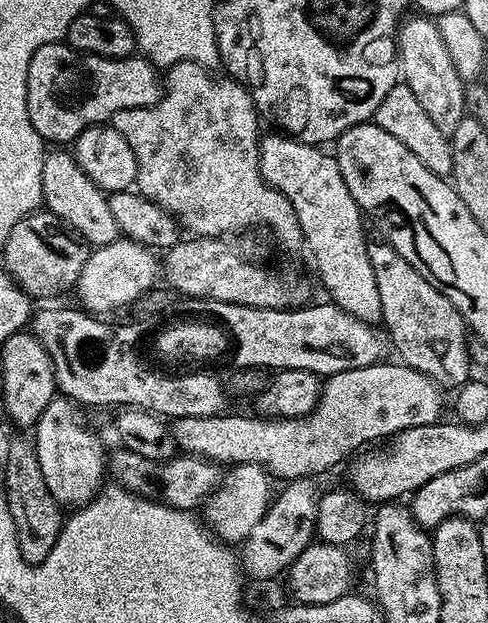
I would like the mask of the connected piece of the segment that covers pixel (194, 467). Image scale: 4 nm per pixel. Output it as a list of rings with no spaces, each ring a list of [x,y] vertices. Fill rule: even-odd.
[[[122,447],[116,450],[109,457],[110,476],[112,473],[118,484],[138,497],[147,497],[150,501],[159,501],[174,509],[198,510],[221,482],[220,466],[206,461],[204,457],[176,455],[170,461],[154,461]]]

